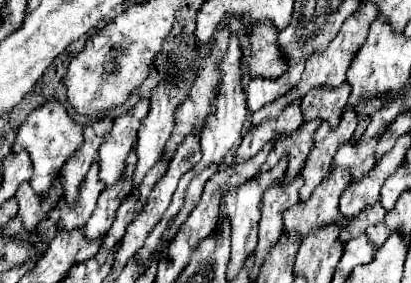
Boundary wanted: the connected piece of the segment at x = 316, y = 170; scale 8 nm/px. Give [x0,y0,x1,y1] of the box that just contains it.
[299,109,359,199]

